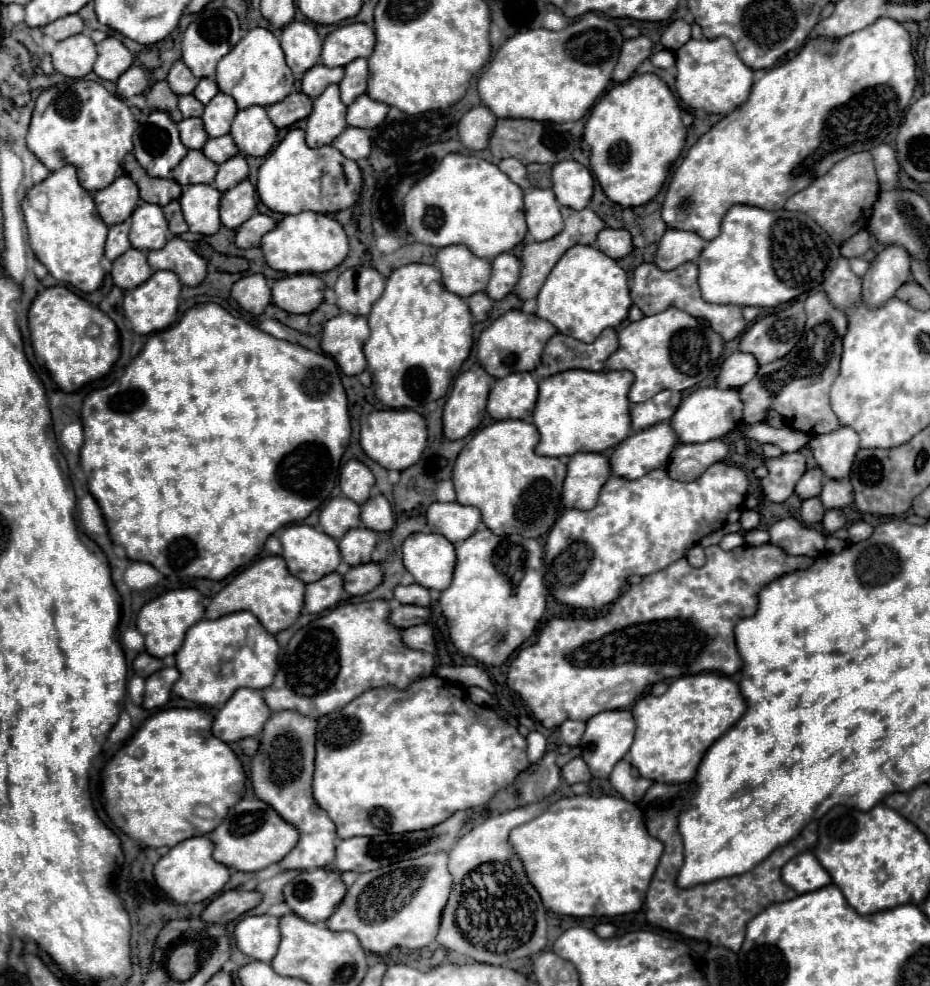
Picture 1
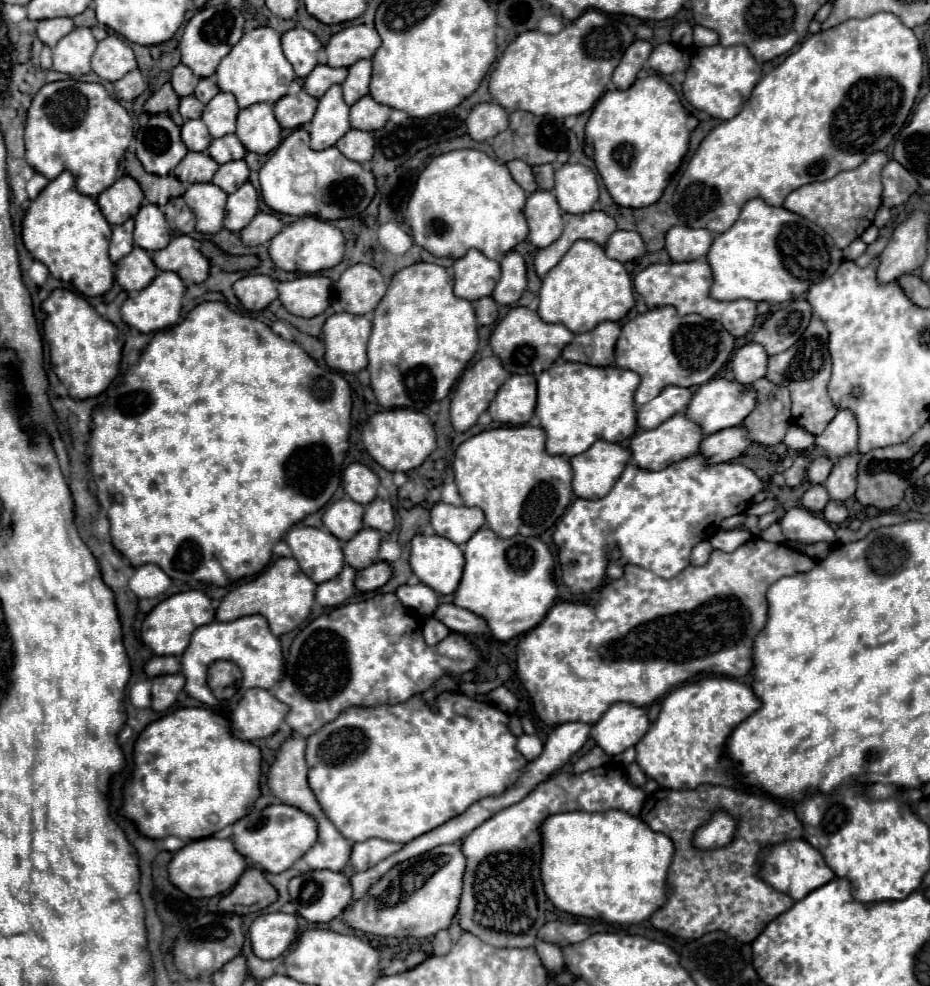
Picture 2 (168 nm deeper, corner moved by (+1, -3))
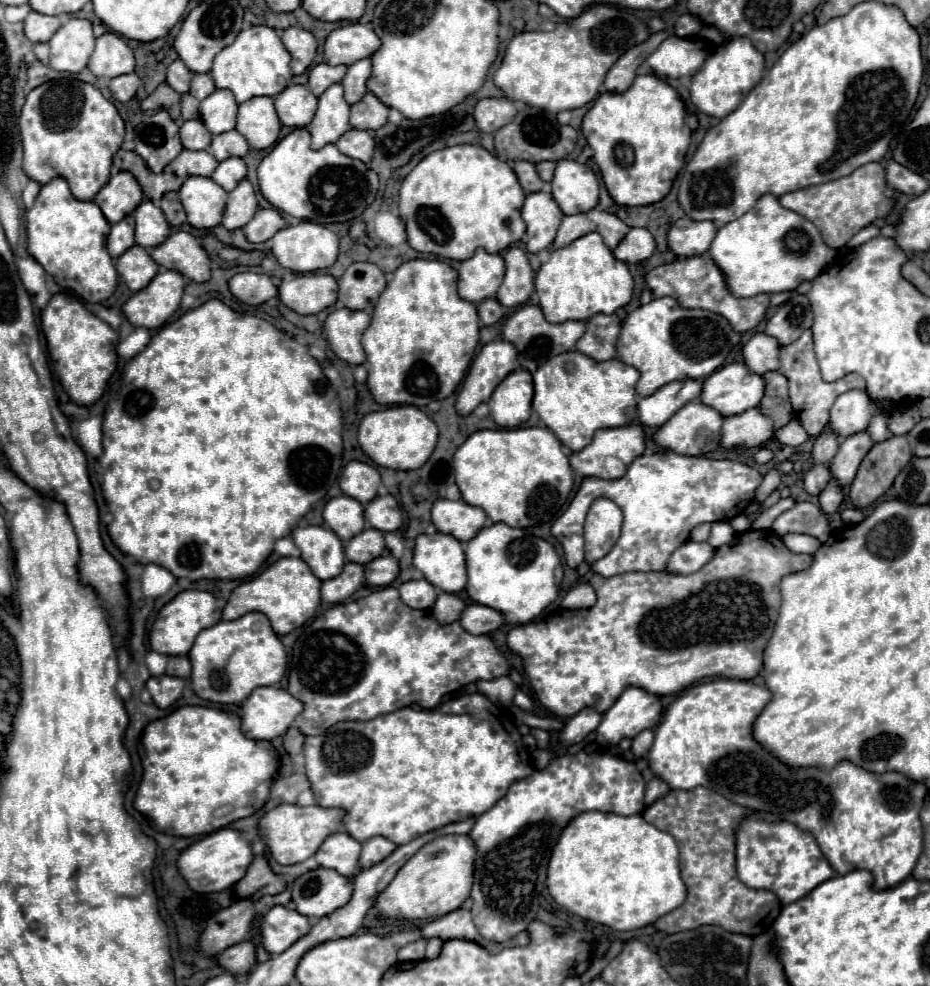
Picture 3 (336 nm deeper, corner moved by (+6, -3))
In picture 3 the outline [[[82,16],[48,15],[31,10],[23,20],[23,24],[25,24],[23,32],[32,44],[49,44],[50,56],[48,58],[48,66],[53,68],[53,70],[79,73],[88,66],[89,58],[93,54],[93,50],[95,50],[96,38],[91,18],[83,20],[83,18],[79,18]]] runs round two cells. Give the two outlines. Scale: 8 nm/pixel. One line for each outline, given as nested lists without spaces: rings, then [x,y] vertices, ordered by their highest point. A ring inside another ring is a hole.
[[[31,10],[23,20],[23,32],[32,44],[48,43],[51,37],[67,21],[66,15],[40,14]]]
[[[83,15],[67,16],[67,21],[53,36],[48,40],[50,46],[50,56],[48,66],[58,72],[79,73],[88,66],[89,58],[93,54],[96,46],[96,38],[93,32],[91,18],[83,20]]]

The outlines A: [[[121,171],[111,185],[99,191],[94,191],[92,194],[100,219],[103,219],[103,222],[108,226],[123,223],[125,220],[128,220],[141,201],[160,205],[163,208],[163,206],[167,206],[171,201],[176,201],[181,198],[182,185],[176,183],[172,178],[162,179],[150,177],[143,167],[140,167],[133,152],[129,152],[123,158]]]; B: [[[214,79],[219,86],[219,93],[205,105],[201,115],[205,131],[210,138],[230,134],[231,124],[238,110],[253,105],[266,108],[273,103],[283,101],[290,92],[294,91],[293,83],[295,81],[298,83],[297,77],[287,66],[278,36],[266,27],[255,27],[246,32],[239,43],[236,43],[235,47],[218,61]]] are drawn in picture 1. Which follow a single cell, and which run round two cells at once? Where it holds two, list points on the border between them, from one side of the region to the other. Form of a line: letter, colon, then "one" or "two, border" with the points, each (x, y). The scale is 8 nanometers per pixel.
A: two, border (121, 172), (125, 173), (133, 181), (139, 191), (139, 198), (141, 200)
B: two, border (219, 92), (229, 94), (236, 102), (238, 109)

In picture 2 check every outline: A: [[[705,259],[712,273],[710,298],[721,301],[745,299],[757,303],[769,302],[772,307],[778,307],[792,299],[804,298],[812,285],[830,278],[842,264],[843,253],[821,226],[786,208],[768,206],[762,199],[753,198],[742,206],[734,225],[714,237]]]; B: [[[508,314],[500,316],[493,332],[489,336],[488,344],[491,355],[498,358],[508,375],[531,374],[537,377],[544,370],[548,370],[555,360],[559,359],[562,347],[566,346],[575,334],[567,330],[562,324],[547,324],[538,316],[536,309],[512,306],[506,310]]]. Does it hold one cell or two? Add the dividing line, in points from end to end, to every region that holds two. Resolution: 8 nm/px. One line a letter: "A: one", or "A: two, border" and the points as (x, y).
A: one
B: one

